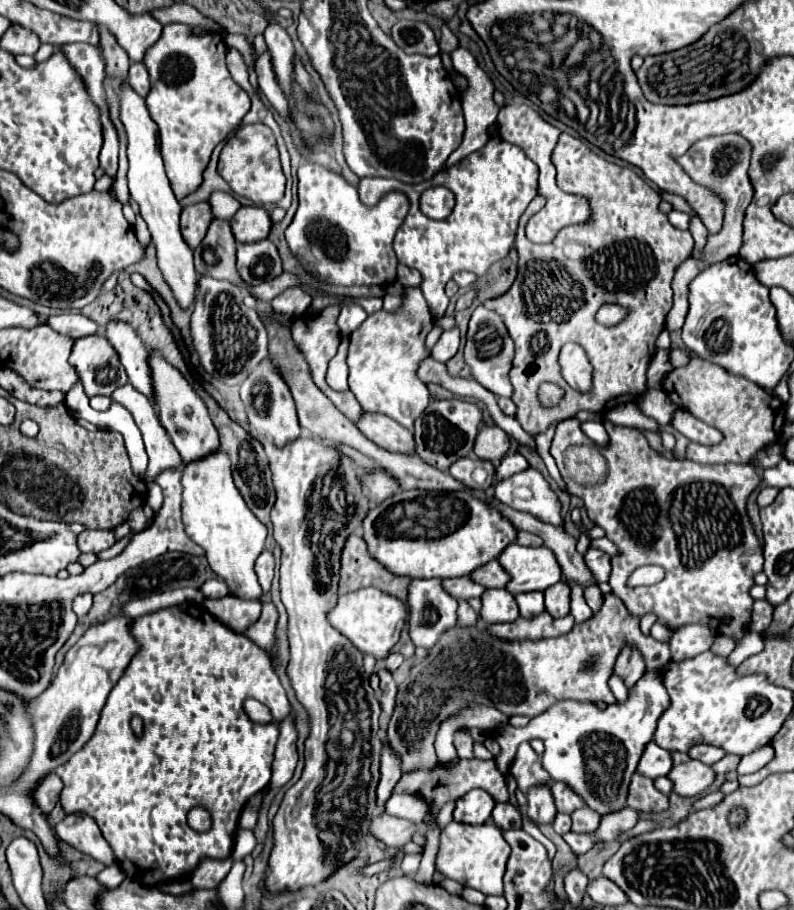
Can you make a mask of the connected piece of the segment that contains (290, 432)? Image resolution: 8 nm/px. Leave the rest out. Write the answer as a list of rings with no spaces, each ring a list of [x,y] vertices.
[[[266,358],[258,364],[258,370],[250,374],[250,378],[240,386],[240,398],[248,412],[248,422],[252,428],[264,428],[264,432],[272,438],[276,448],[284,448],[286,444],[300,438],[300,424],[296,418],[296,406],[290,394],[288,384],[272,370],[272,362]]]

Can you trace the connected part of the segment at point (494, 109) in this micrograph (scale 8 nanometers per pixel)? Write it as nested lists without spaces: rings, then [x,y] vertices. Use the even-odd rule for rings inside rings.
[[[456,48],[454,52],[450,52],[450,58],[452,58],[454,70],[460,72],[460,74],[464,74],[464,76],[468,78],[468,90],[460,95],[461,106],[464,108],[464,118],[466,118],[466,136],[464,136],[464,140],[462,140],[462,146],[448,158],[448,162],[446,162],[448,166],[460,162],[462,158],[466,158],[468,154],[476,152],[478,148],[482,148],[482,146],[490,140],[490,136],[488,136],[486,130],[488,130],[490,124],[496,122],[496,116],[498,116],[498,112],[500,112],[500,108],[498,108],[498,106],[494,104],[494,100],[492,100],[494,86],[492,86],[490,78],[478,68],[474,56],[472,56],[468,50],[464,50],[464,48]]]

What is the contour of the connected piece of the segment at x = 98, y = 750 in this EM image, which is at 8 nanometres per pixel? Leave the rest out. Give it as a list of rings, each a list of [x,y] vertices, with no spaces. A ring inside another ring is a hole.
[[[184,602],[138,616],[130,626],[130,634],[138,644],[138,652],[110,692],[94,736],[70,762],[58,766],[56,774],[64,782],[64,812],[80,810],[92,816],[126,876],[146,886],[158,886],[190,876],[204,858],[230,858],[242,808],[270,782],[280,734],[274,722],[252,722],[244,712],[244,700],[254,698],[262,702],[270,708],[274,720],[286,718],[290,702],[268,654],[248,636],[216,622],[216,618],[196,602]],[[132,716],[144,720],[142,736],[136,736],[130,728]],[[196,806],[206,808],[212,816],[212,828],[208,832],[196,832],[186,822],[188,812]]]

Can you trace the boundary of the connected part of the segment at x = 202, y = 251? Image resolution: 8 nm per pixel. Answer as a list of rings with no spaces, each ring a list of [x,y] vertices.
[[[214,218],[202,244],[194,250],[194,266],[198,274],[208,274],[216,280],[228,280],[246,288],[246,284],[238,278],[236,272],[234,250],[236,240],[230,232],[230,224],[226,220]]]

